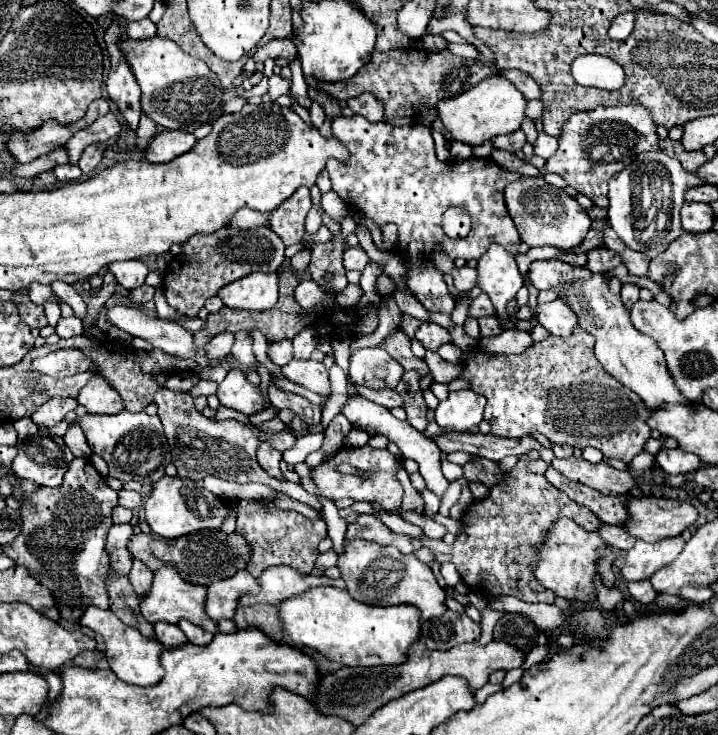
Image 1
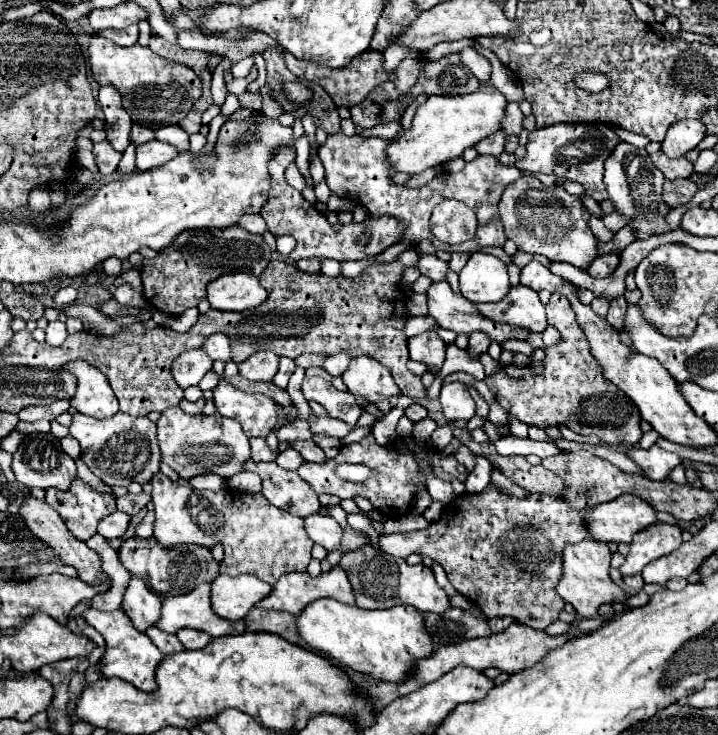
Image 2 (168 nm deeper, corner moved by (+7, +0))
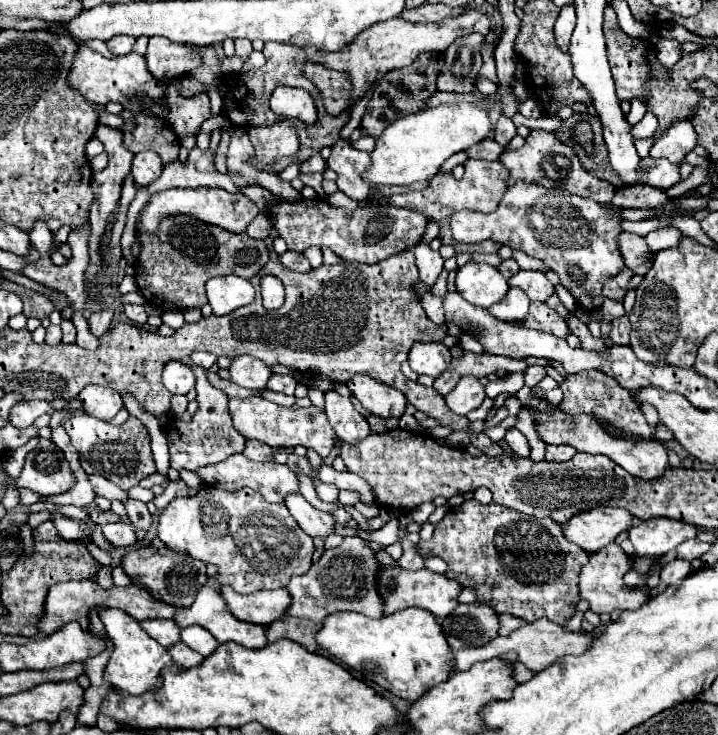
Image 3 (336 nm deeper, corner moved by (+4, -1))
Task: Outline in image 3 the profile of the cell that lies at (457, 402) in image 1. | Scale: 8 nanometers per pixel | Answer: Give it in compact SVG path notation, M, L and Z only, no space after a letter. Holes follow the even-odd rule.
M464 376L458 386L446 396L446 404L452 412L466 416L470 410L478 408L484 402L484 386L474 376Z

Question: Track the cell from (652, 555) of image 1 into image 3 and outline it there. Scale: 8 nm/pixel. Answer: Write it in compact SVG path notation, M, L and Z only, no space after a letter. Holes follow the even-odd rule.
M648 518L630 530L630 540L638 556L664 556L684 540L696 538L698 528L670 518Z

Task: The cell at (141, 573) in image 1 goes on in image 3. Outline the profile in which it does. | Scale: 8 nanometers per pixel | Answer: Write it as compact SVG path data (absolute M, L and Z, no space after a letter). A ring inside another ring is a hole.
M148 620L148 622L140 622L142 628L164 648L170 648L180 640L180 628L176 626L174 620Z

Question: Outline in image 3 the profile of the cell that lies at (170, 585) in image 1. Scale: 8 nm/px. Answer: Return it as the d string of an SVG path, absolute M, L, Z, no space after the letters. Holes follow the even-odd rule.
M204 586L200 588L198 596L196 596L196 602L190 606L190 608L180 608L178 610L178 616L176 616L176 624L186 628L190 624L198 624L202 628L206 628L218 642L236 642L244 648L262 648L268 644L266 640L266 628L264 626L256 626L256 624L250 624L250 622L240 622L238 618L234 618L232 614L228 614L228 604L226 600L222 598L220 592L216 592L214 588L210 586Z

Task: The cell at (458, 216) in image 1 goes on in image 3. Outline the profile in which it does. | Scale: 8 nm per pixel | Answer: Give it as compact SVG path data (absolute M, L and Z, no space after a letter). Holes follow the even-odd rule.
M518 182L516 186L508 188L498 208L490 214L462 210L452 216L450 228L456 242L472 244L482 240L496 240L512 250L522 250L532 258L538 258L548 264L560 276L560 284L570 290L578 308L592 312L602 306L602 288L606 280L620 274L626 264L618 248L618 234L622 232L622 208L610 204L598 204L588 198L566 196L558 188L542 188L542 186L528 186ZM568 264L576 264L586 272L584 286L576 286L572 278L568 278Z

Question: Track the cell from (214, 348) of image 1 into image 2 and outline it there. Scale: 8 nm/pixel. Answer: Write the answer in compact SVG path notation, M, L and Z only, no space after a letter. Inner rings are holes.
M203 347L189 353L181 353L173 363L173 377L181 389L197 385L213 369L213 359L205 353Z

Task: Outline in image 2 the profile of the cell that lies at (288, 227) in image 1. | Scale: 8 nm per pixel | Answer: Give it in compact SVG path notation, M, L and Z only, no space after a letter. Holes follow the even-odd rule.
M292 162L286 169L285 171L285 178L288 177L286 179L286 181L288 182L288 184L291 185L291 183L289 182L289 177L294 177L294 182L293 182L293 178L291 178L292 180L292 187L297 189L298 191L302 192L303 191L303 187L301 187L301 184L302 186L306 187L306 183L305 183L305 179L301 179L301 178L304 178L301 173L299 172L295 162Z

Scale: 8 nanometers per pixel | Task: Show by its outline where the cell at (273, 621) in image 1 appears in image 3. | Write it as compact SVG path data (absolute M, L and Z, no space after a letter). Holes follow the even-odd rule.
M286 616L280 622L274 622L272 626L266 628L268 634L268 642L276 642L276 640L292 640L298 642L300 646L304 646L308 652L318 652L318 644L316 644L316 632L320 630L322 624L316 624L312 620L302 620L302 618L292 618Z

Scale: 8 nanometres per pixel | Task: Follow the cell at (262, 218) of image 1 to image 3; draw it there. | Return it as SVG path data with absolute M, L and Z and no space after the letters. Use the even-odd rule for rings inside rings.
M258 214L258 216L248 224L246 234L248 234L250 238L266 240L266 238L270 236L270 230L272 230L272 222L270 222L268 214Z

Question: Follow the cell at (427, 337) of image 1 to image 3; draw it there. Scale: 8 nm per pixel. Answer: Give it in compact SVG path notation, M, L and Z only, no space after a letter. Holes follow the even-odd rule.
M416 344L412 346L408 354L410 368L416 374L428 374L432 378L438 378L450 364L452 356L450 350L444 344Z

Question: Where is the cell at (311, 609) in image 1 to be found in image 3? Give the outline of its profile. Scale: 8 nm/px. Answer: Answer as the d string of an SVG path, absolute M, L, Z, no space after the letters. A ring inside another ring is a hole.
M420 608L400 610L380 620L356 612L338 612L324 620L316 642L344 666L366 674L368 680L410 704L436 684L448 680L454 672L454 652L446 642L442 626L436 622L434 614Z

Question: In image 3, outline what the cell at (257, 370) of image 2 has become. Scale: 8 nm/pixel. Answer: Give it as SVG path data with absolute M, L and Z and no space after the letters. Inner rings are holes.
M238 356L232 360L230 366L230 380L248 390L266 388L270 374L272 372L264 362L258 362L258 358L250 358L250 356Z

